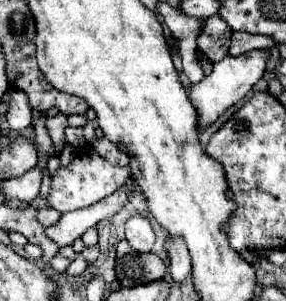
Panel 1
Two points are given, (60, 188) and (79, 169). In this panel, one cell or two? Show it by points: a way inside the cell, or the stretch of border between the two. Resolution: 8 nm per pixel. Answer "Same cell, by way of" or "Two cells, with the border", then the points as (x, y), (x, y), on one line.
Same cell, by way of (73, 183)

